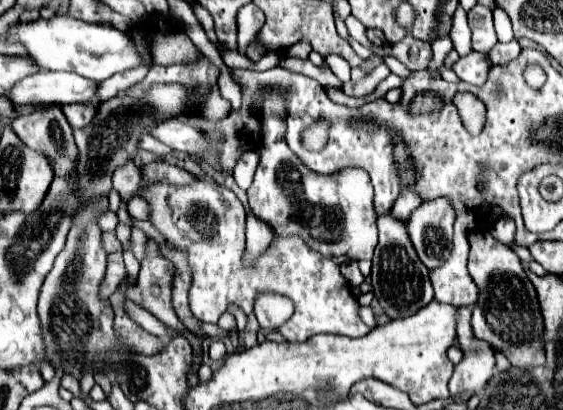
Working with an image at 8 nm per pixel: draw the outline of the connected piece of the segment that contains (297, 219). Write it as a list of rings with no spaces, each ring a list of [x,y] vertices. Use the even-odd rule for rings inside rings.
[[[267,98],[263,102],[263,144],[261,144],[261,160],[253,178],[251,188],[247,190],[249,206],[255,218],[265,222],[273,228],[275,236],[301,236],[305,244],[321,252],[323,256],[335,256],[335,258],[349,258],[352,261],[371,260],[377,246],[377,230],[375,230],[375,210],[373,210],[373,186],[367,178],[365,170],[351,168],[335,174],[335,178],[323,178],[311,174],[299,158],[289,150],[285,142],[285,122],[283,122],[283,98],[275,102],[275,98]]]

